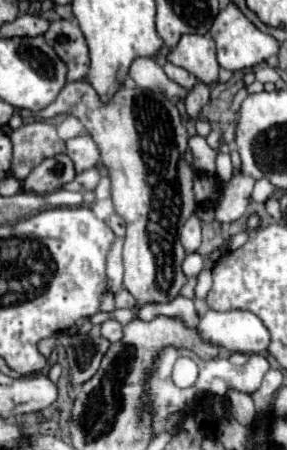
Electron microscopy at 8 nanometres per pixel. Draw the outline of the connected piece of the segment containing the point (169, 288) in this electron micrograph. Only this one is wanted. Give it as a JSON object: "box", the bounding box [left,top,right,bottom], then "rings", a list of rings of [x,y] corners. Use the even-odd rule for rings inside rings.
{"box":[21,81,197,309],"rings":[[[77,81],[77,83],[65,85],[59,97],[43,111],[21,111],[23,117],[37,117],[37,119],[49,119],[59,113],[71,113],[79,117],[99,147],[101,163],[105,165],[111,179],[111,199],[113,199],[115,211],[127,223],[127,235],[125,235],[125,245],[123,245],[123,267],[125,267],[123,287],[135,297],[137,301],[135,309],[147,303],[173,301],[179,295],[181,287],[187,283],[187,277],[181,271],[181,263],[187,253],[181,245],[179,235],[185,221],[197,209],[197,201],[193,197],[193,171],[195,169],[193,165],[185,161],[189,137],[181,123],[177,107],[163,93],[153,93],[139,87],[121,87],[113,95],[113,99],[105,105],[99,101],[99,95],[89,83]]]}

